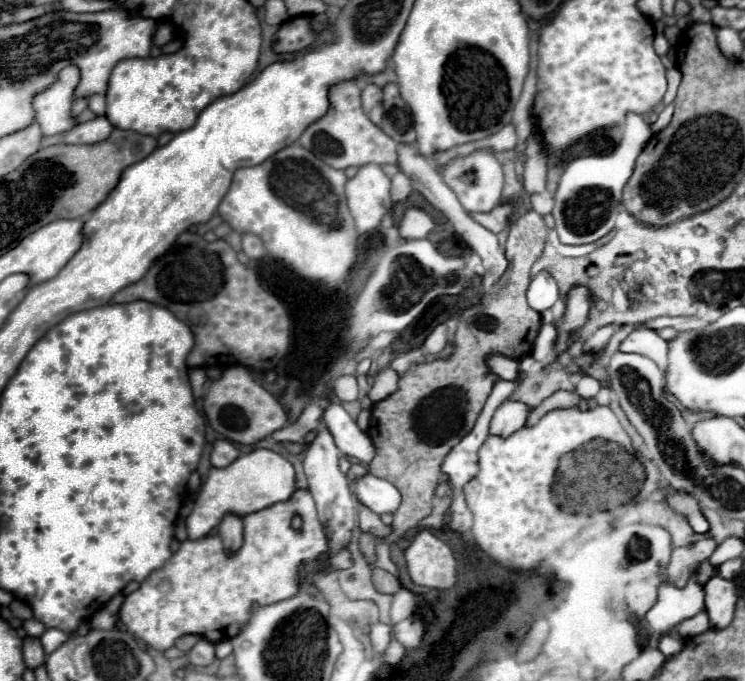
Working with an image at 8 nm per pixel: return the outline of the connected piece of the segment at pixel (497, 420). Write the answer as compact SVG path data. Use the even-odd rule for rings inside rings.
M517 401L501 403L501 407L497 407L491 419L489 435L509 437L511 433L519 431L525 425L527 413L529 413L529 407L525 407L525 403L517 403Z

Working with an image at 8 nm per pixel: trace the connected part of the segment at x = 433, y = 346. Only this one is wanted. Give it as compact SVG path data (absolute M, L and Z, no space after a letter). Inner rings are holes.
M441 323L441 325L437 325L429 335L427 335L427 339L423 341L423 345L421 345L421 349L427 353L427 355L437 355L437 353L441 353L445 347L447 347L447 327L445 327L445 323Z

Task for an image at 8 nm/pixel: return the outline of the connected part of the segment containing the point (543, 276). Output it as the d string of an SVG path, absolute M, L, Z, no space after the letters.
M541 271L539 275L535 275L531 279L529 289L527 289L527 301L529 301L531 309L541 313L541 311L549 309L557 299L559 299L557 283L547 271Z

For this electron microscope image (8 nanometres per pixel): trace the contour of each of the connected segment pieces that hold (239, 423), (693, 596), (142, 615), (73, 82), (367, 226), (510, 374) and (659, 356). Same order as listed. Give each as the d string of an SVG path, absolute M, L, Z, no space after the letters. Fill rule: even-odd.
M241 365L229 367L221 379L211 383L209 393L203 401L203 409L211 427L225 439L239 445L253 445L289 423L289 417L277 397L259 385Z
M693 571L693 573L689 575L689 581L687 581L685 587L675 587L675 585L667 579L667 575L661 575L659 581L661 581L661 583L659 583L659 599L657 599L657 603L645 613L643 621L645 621L645 625L647 625L647 629L649 629L649 633L651 633L651 637L657 639L657 649L659 649L665 657L675 657L675 655L683 649L683 645L681 645L681 641L677 641L677 639L671 637L671 631L673 631L681 621L691 619L691 617L695 617L697 613L705 611L705 603L703 603L703 601L705 601L705 587L697 581L697 571Z
M295 489L295 493L283 501L269 505L261 511L249 513L243 517L245 525L245 537L243 545L235 553L227 553L219 535L207 535L197 541L183 541L179 551L173 553L173 557L165 563L165 567L153 571L137 591L129 593L121 605L121 621L125 623L127 631L145 641L149 647L157 651L167 651L173 647L173 643L183 635L199 635L207 641L215 643L225 637L235 637L239 629L247 625L251 619L255 607L265 607L283 599L289 599L301 591L301 569L305 577L311 577L315 573L331 573L349 569L353 565L351 553L347 547L343 547L337 553L331 553L327 535L317 519L313 497L307 489ZM293 517L301 517L301 527L291 527Z
M65 67L59 75L59 81L55 81L53 87L45 89L33 99L33 109L37 113L37 123L43 135L59 135L75 125L71 117L71 103L77 83L77 67Z
M373 163L363 165L355 177L345 183L347 205L359 233L373 231L381 223L381 217L391 211L389 185L391 179Z
M489 355L487 357L487 367L489 367L489 373L497 375L499 379L507 379L507 381L513 381L517 379L519 375L519 365L515 359L509 359L505 355Z
M637 327L619 347L623 353L639 353L653 359L661 369L667 367L667 341L661 339L653 329Z

